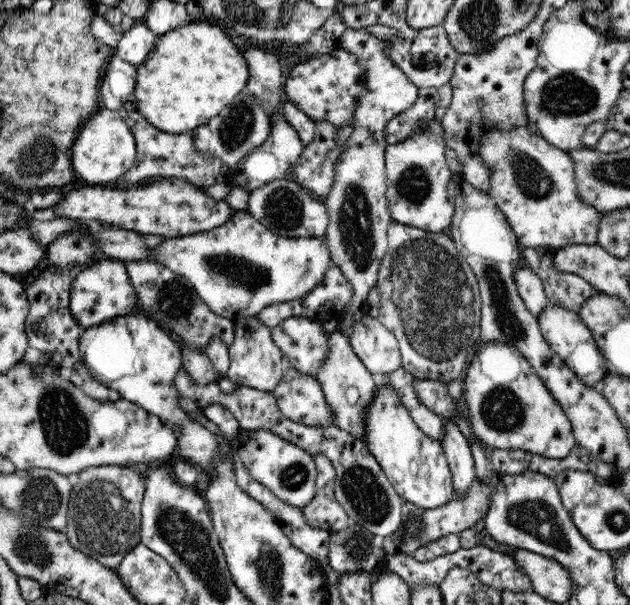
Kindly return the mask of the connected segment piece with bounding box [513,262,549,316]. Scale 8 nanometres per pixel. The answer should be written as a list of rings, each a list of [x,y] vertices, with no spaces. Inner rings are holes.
[[[522,262],[517,265],[513,278],[515,278],[518,295],[527,310],[534,316],[540,315],[540,312],[549,306],[541,279]]]

